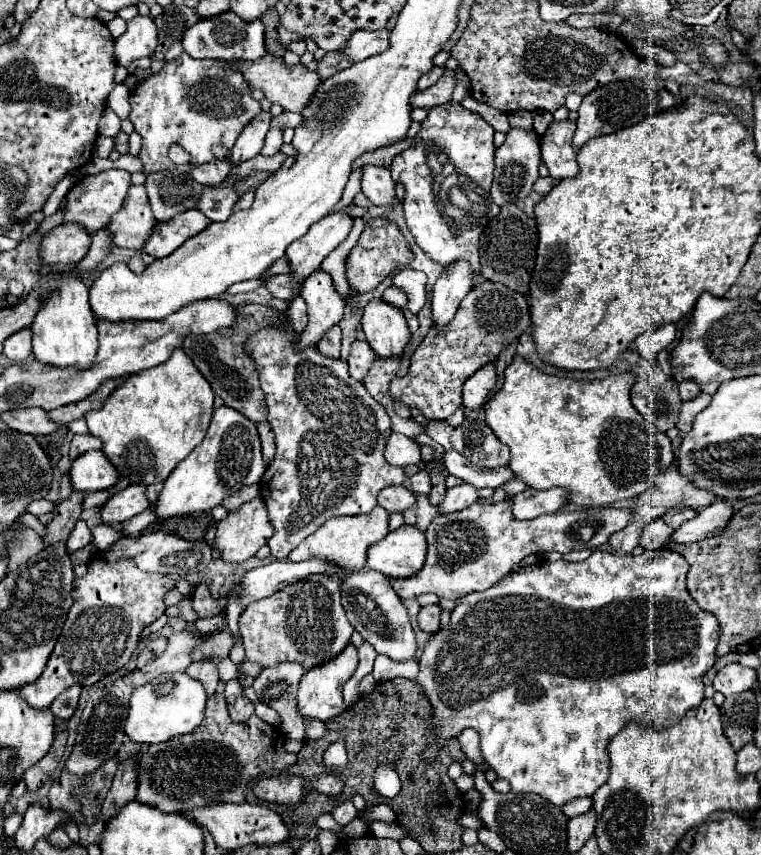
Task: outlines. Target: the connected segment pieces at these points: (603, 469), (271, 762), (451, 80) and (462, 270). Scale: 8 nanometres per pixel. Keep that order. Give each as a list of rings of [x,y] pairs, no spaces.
[[[515,357],[505,369],[503,387],[485,405],[485,421],[509,449],[509,467],[515,479],[521,479],[531,489],[567,489],[567,503],[579,507],[609,507],[637,497],[645,489],[651,489],[655,473],[663,473],[675,461],[671,439],[655,425],[645,421],[629,399],[633,375],[613,375],[601,381],[573,381],[555,375],[545,375]]]
[[[215,693],[207,701],[207,711],[203,723],[185,737],[175,737],[173,741],[165,741],[165,745],[149,745],[145,753],[137,759],[137,801],[145,805],[153,805],[161,809],[163,813],[191,813],[193,809],[205,807],[205,805],[219,805],[219,803],[243,803],[245,791],[249,787],[249,781],[255,779],[261,773],[267,771],[281,771],[291,767],[297,761],[297,753],[285,751],[285,735],[275,729],[273,725],[265,723],[257,715],[249,717],[245,723],[233,723],[225,697],[221,693]]]
[[[445,69],[443,77],[433,87],[429,87],[425,93],[417,93],[411,99],[413,101],[413,107],[437,107],[437,105],[447,103],[451,99],[451,93],[455,89],[455,83],[457,83],[455,71]]]
[[[457,261],[441,273],[431,297],[431,319],[437,331],[441,331],[445,325],[449,325],[449,321],[453,321],[459,303],[471,291],[471,287],[473,277],[467,261]]]

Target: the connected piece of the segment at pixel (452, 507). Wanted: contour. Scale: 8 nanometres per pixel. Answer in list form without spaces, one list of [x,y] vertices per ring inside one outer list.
[[[463,483],[459,487],[453,487],[453,489],[447,489],[447,495],[443,499],[443,503],[439,505],[439,511],[441,515],[445,513],[457,513],[469,505],[473,505],[477,501],[477,489],[469,483]]]

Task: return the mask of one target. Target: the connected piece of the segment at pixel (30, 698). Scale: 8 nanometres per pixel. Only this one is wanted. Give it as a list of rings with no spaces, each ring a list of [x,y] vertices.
[[[91,561],[87,565],[87,575],[85,577],[75,577],[73,581],[73,607],[67,615],[67,621],[63,625],[61,637],[57,639],[57,645],[43,669],[43,675],[35,681],[35,685],[25,685],[25,689],[19,689],[19,695],[35,709],[45,709],[49,707],[55,697],[65,691],[67,687],[79,683],[79,685],[93,685],[97,683],[101,677],[121,669],[131,657],[133,651],[139,643],[139,635],[143,631],[143,627],[147,627],[149,623],[153,623],[155,619],[159,619],[165,613],[165,603],[163,603],[163,595],[175,587],[177,577],[167,577],[161,573],[143,573],[135,567],[135,563],[131,561],[115,561],[115,563],[107,563],[107,561]]]

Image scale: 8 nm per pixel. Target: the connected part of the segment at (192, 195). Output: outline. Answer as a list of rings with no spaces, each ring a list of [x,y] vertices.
[[[161,171],[147,175],[145,189],[157,221],[169,221],[179,213],[197,207],[205,185],[199,185],[191,175],[177,171]]]

